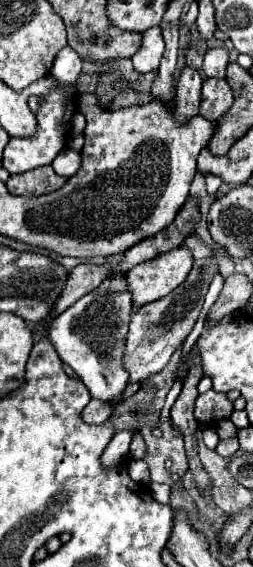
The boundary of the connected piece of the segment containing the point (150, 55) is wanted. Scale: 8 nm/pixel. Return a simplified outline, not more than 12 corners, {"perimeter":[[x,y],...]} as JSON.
{"perimeter":[[160,26],[142,34],[142,46],[132,56],[138,72],[160,66],[164,38]]}

